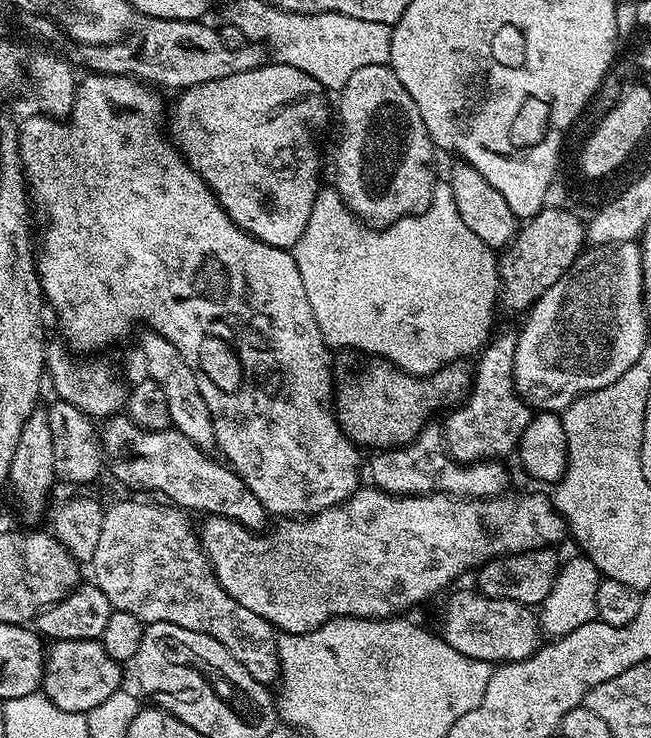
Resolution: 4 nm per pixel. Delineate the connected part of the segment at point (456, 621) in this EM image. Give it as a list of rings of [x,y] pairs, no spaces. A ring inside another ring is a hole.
[[[478,590],[471,591],[454,593],[445,602],[444,613],[440,616],[439,635],[450,646],[454,646],[458,654],[499,666],[530,658],[541,648],[540,621],[529,605],[519,604],[517,600],[490,598]]]

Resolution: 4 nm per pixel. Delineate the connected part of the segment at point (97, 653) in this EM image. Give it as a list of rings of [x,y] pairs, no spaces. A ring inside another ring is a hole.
[[[57,640],[44,657],[42,692],[58,710],[87,714],[110,694],[121,691],[120,670],[122,664],[106,652],[100,640]]]

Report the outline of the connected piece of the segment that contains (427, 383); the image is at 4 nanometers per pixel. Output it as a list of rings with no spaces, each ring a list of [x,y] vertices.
[[[368,362],[361,372],[348,376],[334,388],[334,411],[340,429],[357,446],[399,448],[413,440],[439,408],[459,405],[472,387],[473,369],[457,362],[439,368],[430,376],[411,376],[395,364]]]

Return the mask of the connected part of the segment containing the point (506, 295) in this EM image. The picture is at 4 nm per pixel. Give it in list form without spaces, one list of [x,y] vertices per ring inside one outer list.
[[[543,207],[537,216],[517,231],[513,240],[499,253],[500,294],[502,304],[512,312],[527,313],[537,298],[546,294],[586,248],[586,224],[567,207]]]

